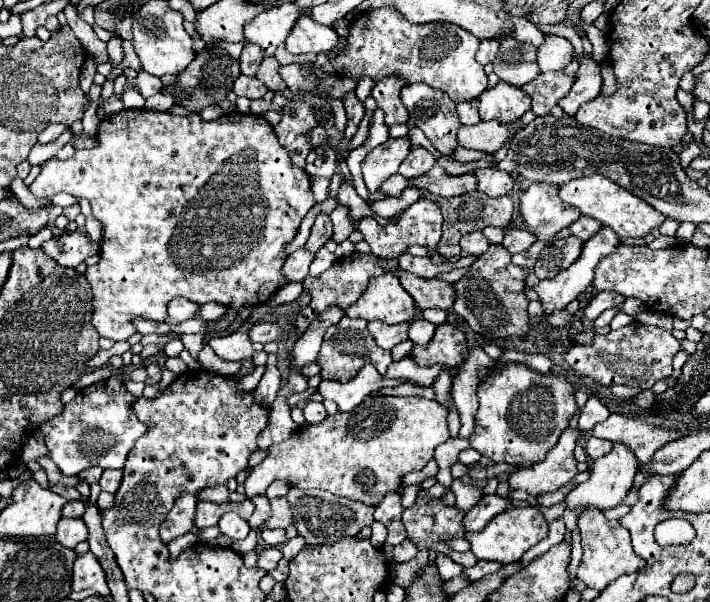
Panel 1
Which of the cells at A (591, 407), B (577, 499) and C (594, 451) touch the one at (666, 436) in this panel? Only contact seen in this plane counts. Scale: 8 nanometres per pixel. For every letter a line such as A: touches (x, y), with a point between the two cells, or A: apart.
A: touches (599, 423)
B: touches (631, 450)
C: touches (602, 438)

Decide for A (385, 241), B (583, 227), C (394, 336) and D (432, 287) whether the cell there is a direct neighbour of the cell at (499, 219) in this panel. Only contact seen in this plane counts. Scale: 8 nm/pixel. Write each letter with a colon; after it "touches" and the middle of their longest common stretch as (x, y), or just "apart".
A: touches (441, 216)
B: apart
C: apart
D: apart

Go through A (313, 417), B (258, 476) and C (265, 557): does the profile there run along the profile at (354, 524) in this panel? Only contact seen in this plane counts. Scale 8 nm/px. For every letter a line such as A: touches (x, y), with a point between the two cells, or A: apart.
A: apart
B: touches (334, 493)
C: apart

